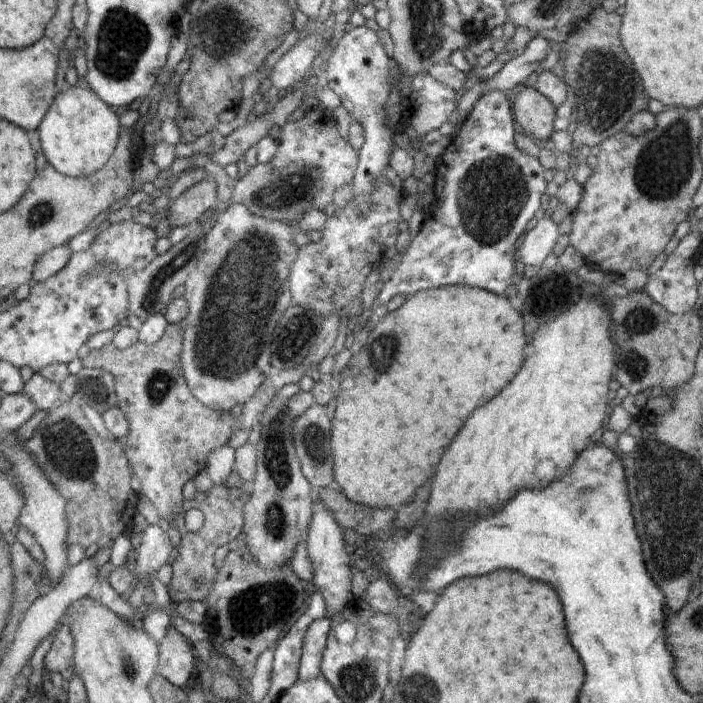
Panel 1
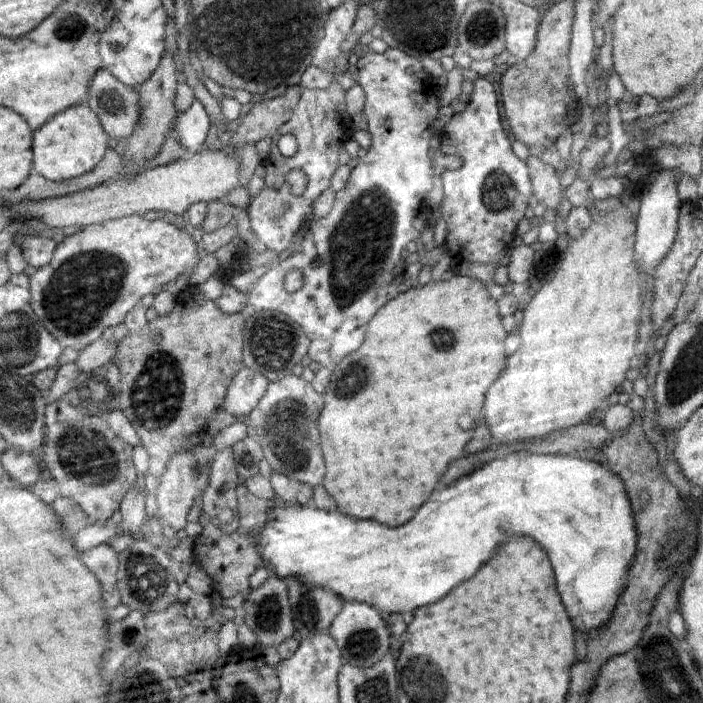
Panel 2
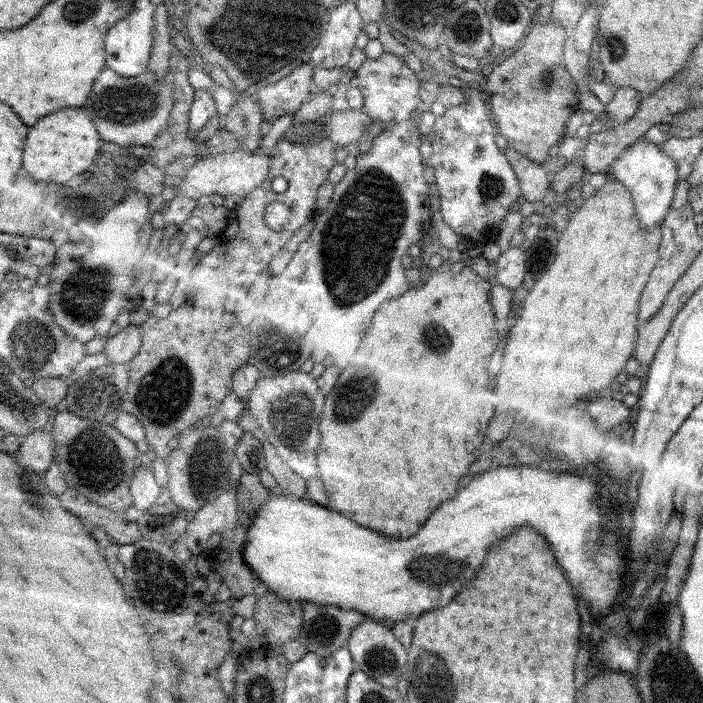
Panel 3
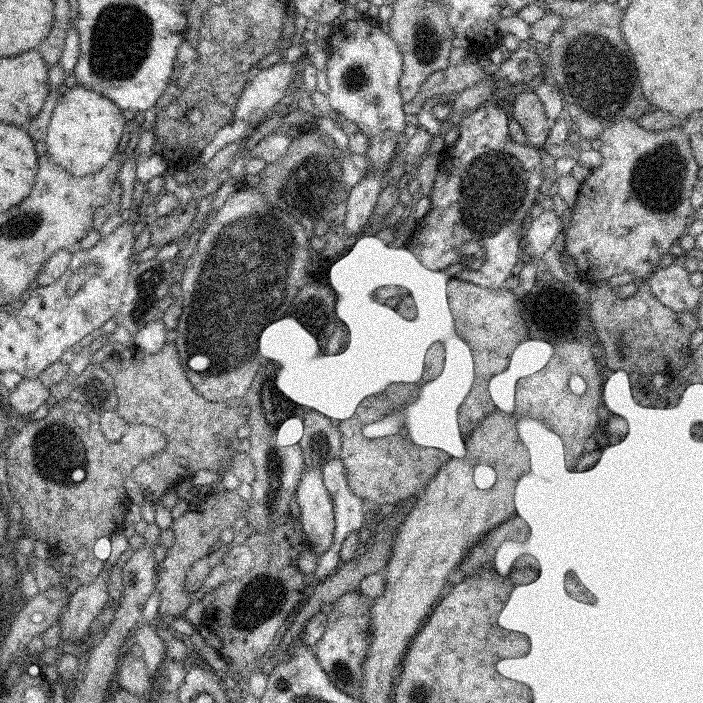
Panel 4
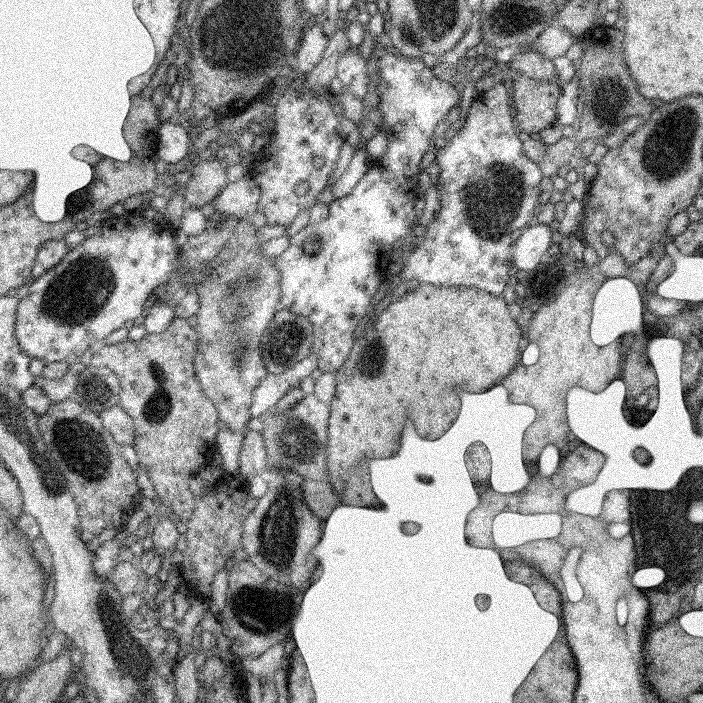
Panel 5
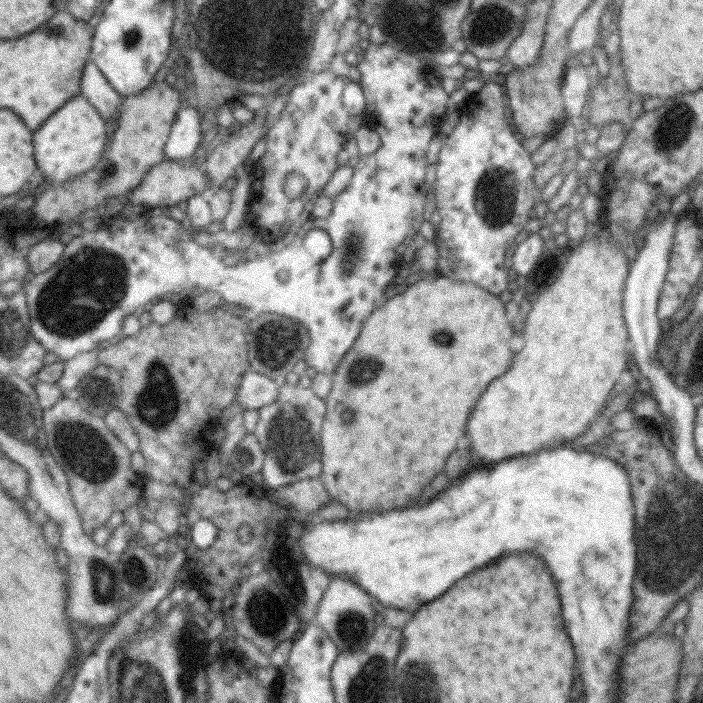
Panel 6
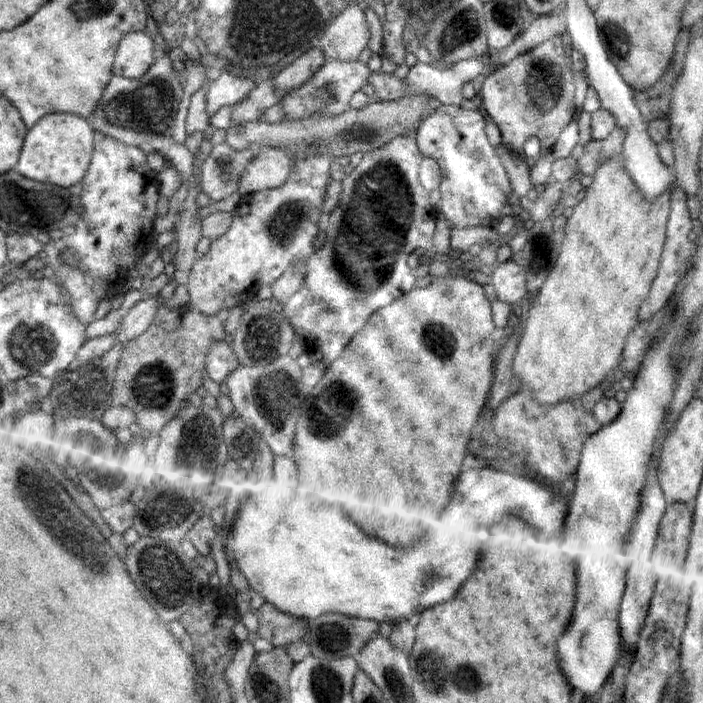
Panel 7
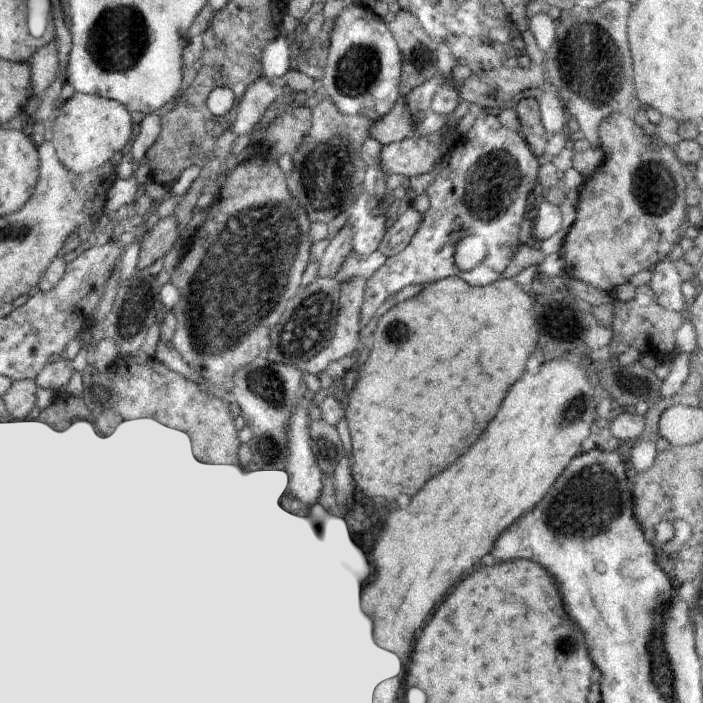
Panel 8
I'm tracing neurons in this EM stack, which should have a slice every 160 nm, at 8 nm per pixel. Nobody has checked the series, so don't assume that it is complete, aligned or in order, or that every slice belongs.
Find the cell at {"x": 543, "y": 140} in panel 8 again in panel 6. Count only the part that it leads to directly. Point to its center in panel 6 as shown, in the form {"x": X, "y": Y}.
{"x": 537, "y": 106}

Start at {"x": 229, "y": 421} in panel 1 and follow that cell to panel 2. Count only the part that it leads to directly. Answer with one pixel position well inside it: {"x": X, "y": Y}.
{"x": 197, "y": 350}

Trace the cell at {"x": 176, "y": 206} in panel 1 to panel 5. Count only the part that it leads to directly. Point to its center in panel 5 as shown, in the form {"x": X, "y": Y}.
{"x": 210, "y": 180}

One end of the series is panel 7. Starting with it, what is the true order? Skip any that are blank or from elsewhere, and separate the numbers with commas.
7, 3, 2, 6, 5, 1, 4, 8

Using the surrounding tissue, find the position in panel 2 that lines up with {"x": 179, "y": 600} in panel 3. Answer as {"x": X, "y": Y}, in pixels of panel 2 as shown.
{"x": 173, "y": 597}

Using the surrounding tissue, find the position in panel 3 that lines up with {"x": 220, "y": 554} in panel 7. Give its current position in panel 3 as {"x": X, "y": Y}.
{"x": 219, "y": 555}

